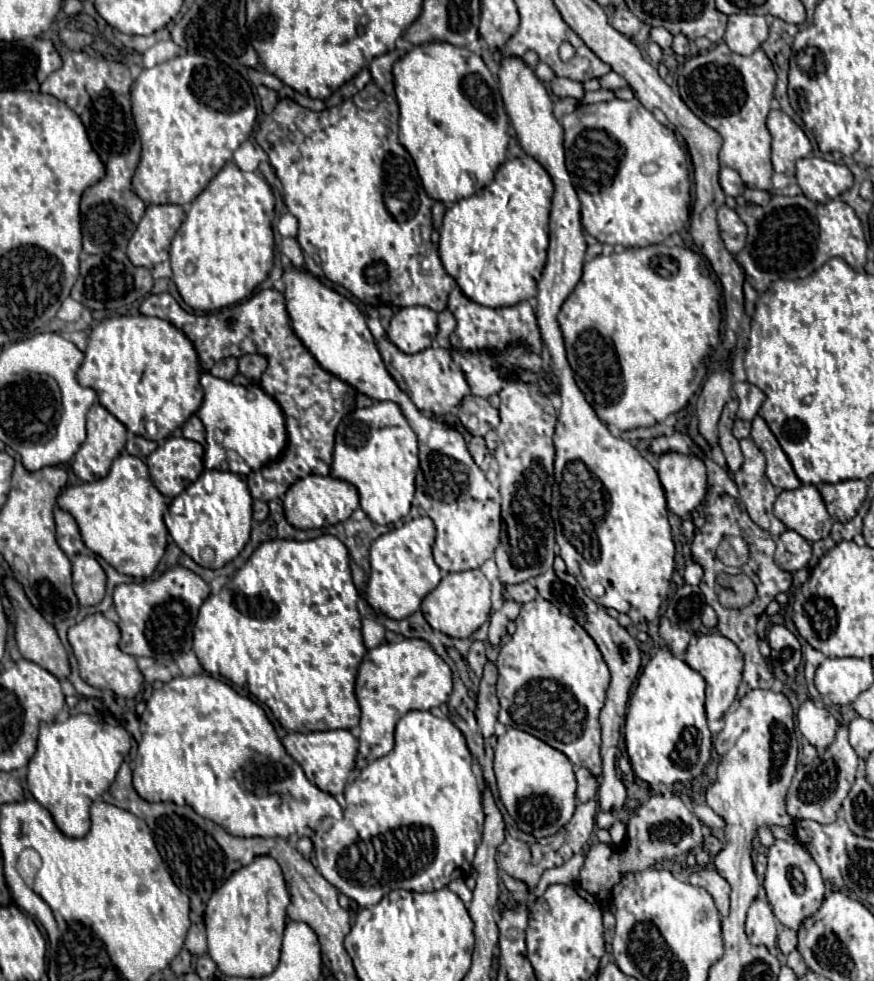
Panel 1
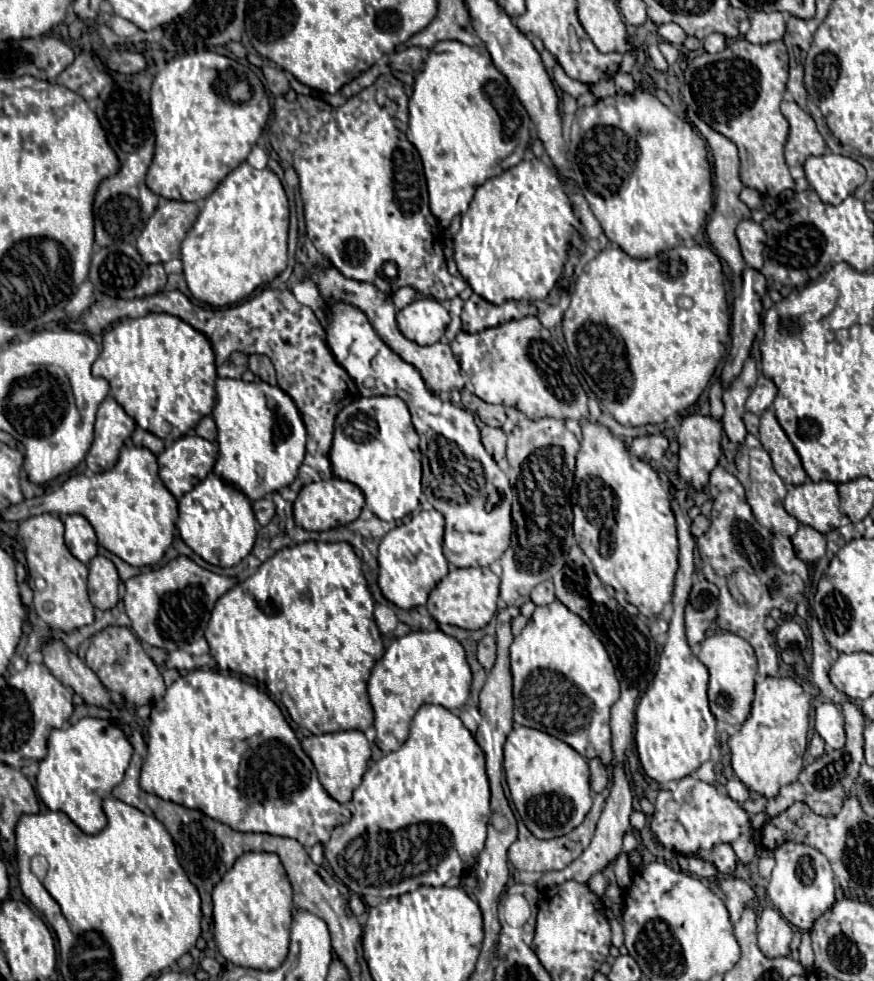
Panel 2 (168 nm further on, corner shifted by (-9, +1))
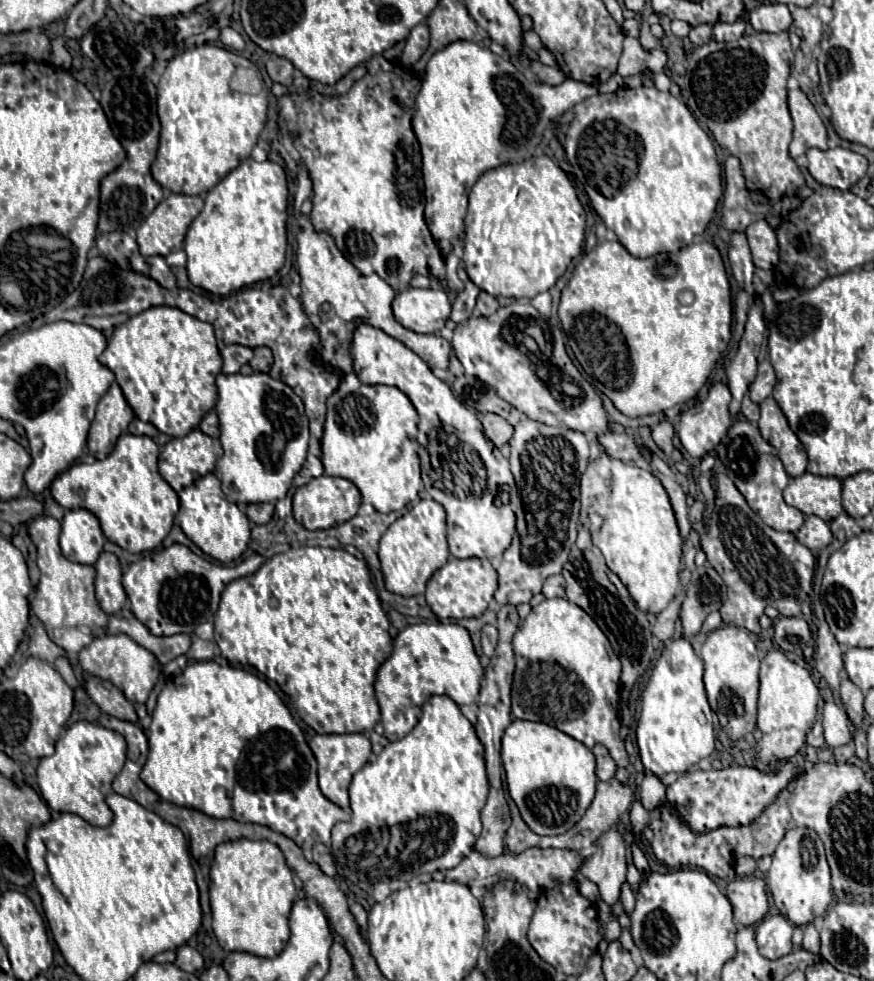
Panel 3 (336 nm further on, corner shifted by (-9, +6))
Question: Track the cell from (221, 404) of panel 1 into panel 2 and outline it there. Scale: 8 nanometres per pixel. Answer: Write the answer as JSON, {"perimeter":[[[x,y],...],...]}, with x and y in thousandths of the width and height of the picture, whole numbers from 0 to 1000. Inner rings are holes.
{"perimeter":[[[248,385],[248,412],[244,416],[244,426],[251,438],[251,467],[246,471],[246,483],[262,495],[292,512],[303,504],[319,502],[338,489],[349,467],[351,440],[338,410],[333,410],[319,393],[310,393],[299,387],[278,389]]]}

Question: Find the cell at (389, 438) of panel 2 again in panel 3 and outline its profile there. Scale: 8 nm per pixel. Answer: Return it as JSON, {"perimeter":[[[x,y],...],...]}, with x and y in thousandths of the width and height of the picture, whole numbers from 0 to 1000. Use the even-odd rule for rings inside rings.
{"perimeter":[[[397,380],[374,409],[374,429],[367,448],[372,482],[404,490],[415,511],[436,523],[461,519],[477,509],[484,494],[477,464],[477,429],[473,411],[454,394],[415,392],[406,380]]]}

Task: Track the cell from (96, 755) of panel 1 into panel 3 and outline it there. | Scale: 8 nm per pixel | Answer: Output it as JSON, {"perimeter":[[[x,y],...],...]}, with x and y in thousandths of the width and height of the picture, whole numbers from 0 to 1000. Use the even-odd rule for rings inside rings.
{"perimeter":[[[88,735],[77,741],[63,757],[63,768],[49,772],[42,782],[42,798],[49,814],[61,827],[77,827],[95,833],[100,839],[120,843],[129,835],[120,812],[127,806],[132,790],[143,778],[143,753],[122,741],[102,735]]]}

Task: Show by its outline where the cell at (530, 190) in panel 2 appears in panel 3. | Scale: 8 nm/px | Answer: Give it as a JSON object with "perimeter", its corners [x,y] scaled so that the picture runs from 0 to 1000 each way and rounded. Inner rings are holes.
{"perimeter":[[[626,158],[608,160],[589,168],[573,168],[553,176],[535,199],[530,268],[537,284],[559,301],[608,305],[621,297],[628,297],[646,278],[653,264],[665,258],[667,244],[669,215],[646,174]]]}

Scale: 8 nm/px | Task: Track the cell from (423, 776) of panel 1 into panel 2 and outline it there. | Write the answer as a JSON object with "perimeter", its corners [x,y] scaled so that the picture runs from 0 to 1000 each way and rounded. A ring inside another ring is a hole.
{"perimeter":[[[486,718],[470,736],[466,756],[420,783],[402,818],[406,822],[404,834],[383,844],[372,862],[372,875],[390,899],[413,913],[424,911],[434,915],[459,913],[479,903],[509,903],[518,895],[527,895],[555,862],[562,832],[555,769],[525,730],[507,720]]]}

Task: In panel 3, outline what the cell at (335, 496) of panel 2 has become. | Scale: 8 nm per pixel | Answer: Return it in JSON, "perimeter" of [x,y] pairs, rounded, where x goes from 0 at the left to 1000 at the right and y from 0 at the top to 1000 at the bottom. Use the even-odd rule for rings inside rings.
{"perimeter":[[[367,484],[363,488],[356,488],[351,494],[342,496],[338,501],[338,505],[335,505],[335,525],[338,525],[338,531],[344,533],[349,539],[376,539],[381,535],[395,533],[402,527],[406,527],[411,513],[413,513],[413,503],[402,490],[397,490],[392,486]]]}

